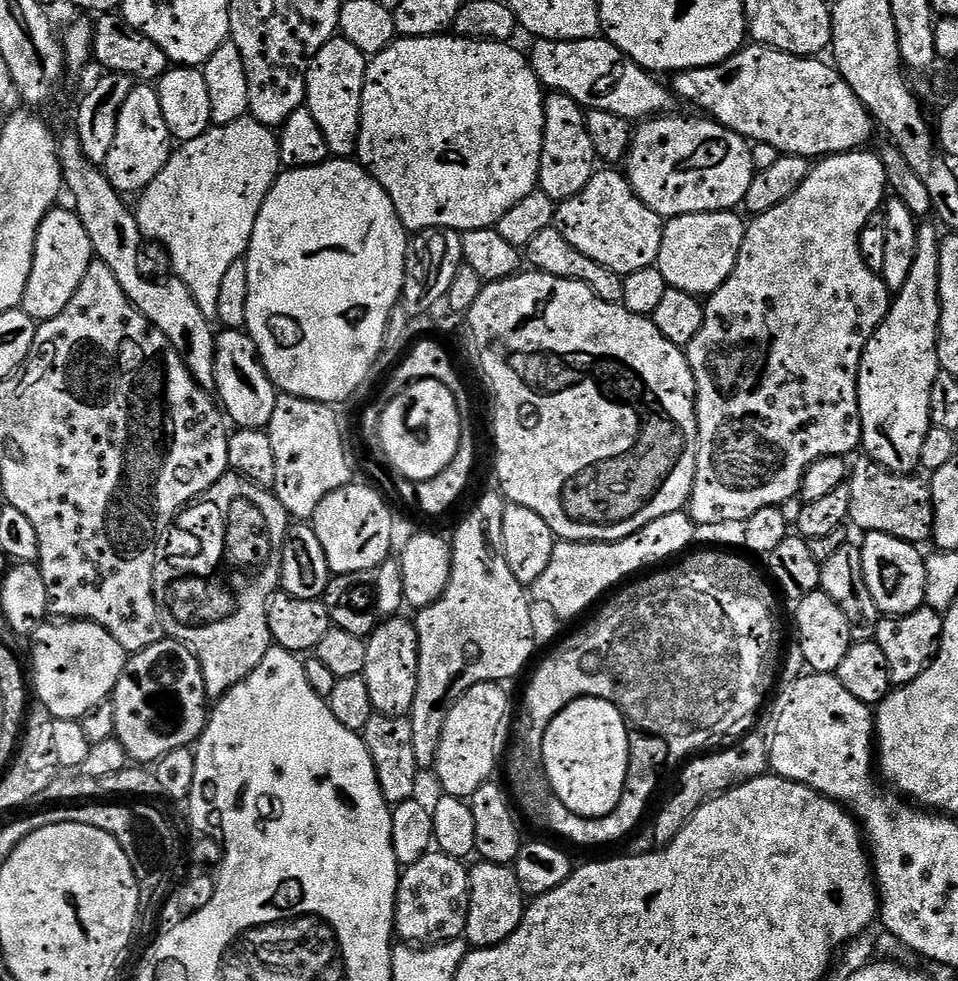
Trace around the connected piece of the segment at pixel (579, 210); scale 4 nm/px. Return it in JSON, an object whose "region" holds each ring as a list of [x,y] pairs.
{"region":[[[598,170],[592,175],[590,182],[586,182],[584,189],[574,194],[574,198],[559,201],[554,224],[560,229],[562,238],[566,238],[570,246],[574,246],[574,250],[582,250],[586,258],[594,258],[594,262],[614,270],[619,276],[626,277],[634,270],[655,265],[662,246],[665,221],[636,197],[627,175],[623,171],[616,171],[620,170]]]}

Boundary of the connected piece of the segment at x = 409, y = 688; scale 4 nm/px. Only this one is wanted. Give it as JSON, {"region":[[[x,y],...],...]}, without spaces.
{"region":[[[397,614],[377,623],[366,640],[368,649],[362,675],[366,686],[370,686],[373,709],[387,716],[407,717],[414,702],[414,690],[418,690],[418,634],[415,623],[411,619],[403,620],[402,617]]]}

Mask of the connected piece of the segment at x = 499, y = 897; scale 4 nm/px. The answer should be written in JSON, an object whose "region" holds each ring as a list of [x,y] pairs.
{"region":[[[476,862],[476,865],[471,865],[468,881],[472,887],[472,893],[464,936],[469,945],[477,949],[503,944],[514,934],[514,930],[518,930],[526,907],[526,897],[524,891],[518,886],[515,871],[506,864]]]}

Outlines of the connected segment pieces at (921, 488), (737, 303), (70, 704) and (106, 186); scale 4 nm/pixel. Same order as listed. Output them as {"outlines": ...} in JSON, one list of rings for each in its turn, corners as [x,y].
{"outlines":[[[[861,458],[860,461],[855,465],[854,463],[850,468],[850,475],[846,481],[848,489],[850,490],[850,510],[848,511],[848,520],[851,523],[856,523],[861,528],[861,533],[867,534],[870,532],[881,532],[882,534],[890,534],[894,538],[899,540],[905,540],[907,544],[915,544],[917,546],[923,545],[923,540],[927,541],[932,535],[932,489],[927,483],[924,484],[919,480],[919,475],[916,474],[905,474],[902,472],[891,472],[886,470],[880,464],[876,464],[873,460],[867,458]]],[[[857,150],[854,152],[839,152],[836,156],[823,157],[819,162],[811,165],[808,176],[802,182],[802,186],[798,186],[798,190],[794,190],[794,194],[790,194],[790,198],[786,198],[786,202],[782,202],[778,206],[774,206],[774,210],[762,213],[761,216],[755,217],[747,225],[744,241],[742,242],[742,250],[738,254],[738,262],[734,266],[734,270],[730,274],[730,278],[726,278],[726,282],[717,292],[707,297],[704,304],[704,321],[698,330],[698,334],[694,334],[694,338],[686,345],[686,355],[692,373],[696,379],[696,421],[698,422],[698,438],[700,441],[696,444],[696,477],[694,478],[694,486],[692,487],[692,497],[689,498],[686,505],[686,511],[692,517],[692,521],[697,526],[704,524],[736,524],[747,522],[754,514],[758,514],[758,510],[766,510],[767,508],[775,508],[777,506],[787,505],[787,500],[796,500],[800,491],[800,483],[806,474],[806,470],[815,460],[821,460],[827,456],[851,457],[850,454],[855,448],[861,447],[860,438],[860,403],[858,402],[858,374],[860,373],[860,359],[864,353],[864,347],[870,342],[870,338],[878,330],[878,326],[884,320],[884,315],[888,313],[890,307],[890,293],[888,287],[884,284],[884,278],[878,272],[872,272],[866,266],[866,262],[862,262],[862,254],[860,253],[860,232],[866,226],[866,222],[875,214],[881,211],[882,205],[886,200],[886,189],[888,188],[888,179],[886,178],[886,170],[884,163],[880,161],[879,155],[875,151]]],[[[88,620],[45,622],[32,633],[30,643],[30,680],[34,685],[35,699],[37,696],[39,703],[57,720],[80,721],[90,710],[111,697],[118,678],[124,672],[124,648],[110,638],[105,628]]],[[[75,134],[61,135],[58,140],[60,150],[60,171],[63,183],[72,191],[74,211],[80,217],[82,226],[86,226],[86,234],[90,234],[92,251],[95,259],[101,260],[118,278],[118,286],[126,294],[131,304],[148,319],[155,328],[162,330],[166,338],[178,350],[184,365],[190,370],[192,377],[199,382],[204,391],[212,394],[216,390],[214,374],[214,358],[216,357],[217,333],[212,332],[213,325],[202,314],[198,302],[194,302],[194,294],[184,283],[169,278],[159,284],[156,280],[147,280],[140,269],[140,244],[142,237],[136,221],[135,211],[124,205],[125,197],[116,191],[108,177],[97,165],[92,164],[86,154],[82,154],[80,139]]]]}

